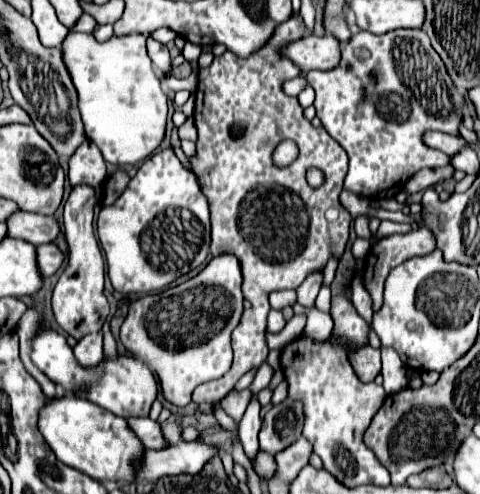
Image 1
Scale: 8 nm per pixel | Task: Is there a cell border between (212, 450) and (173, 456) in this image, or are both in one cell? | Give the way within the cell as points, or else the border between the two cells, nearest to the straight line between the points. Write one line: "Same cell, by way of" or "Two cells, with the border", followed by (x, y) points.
Same cell, by way of (192, 455)

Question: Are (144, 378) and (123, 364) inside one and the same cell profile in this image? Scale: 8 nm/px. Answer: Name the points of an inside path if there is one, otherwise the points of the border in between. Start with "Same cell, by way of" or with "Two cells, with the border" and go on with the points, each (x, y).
Same cell, by way of (137, 372)

